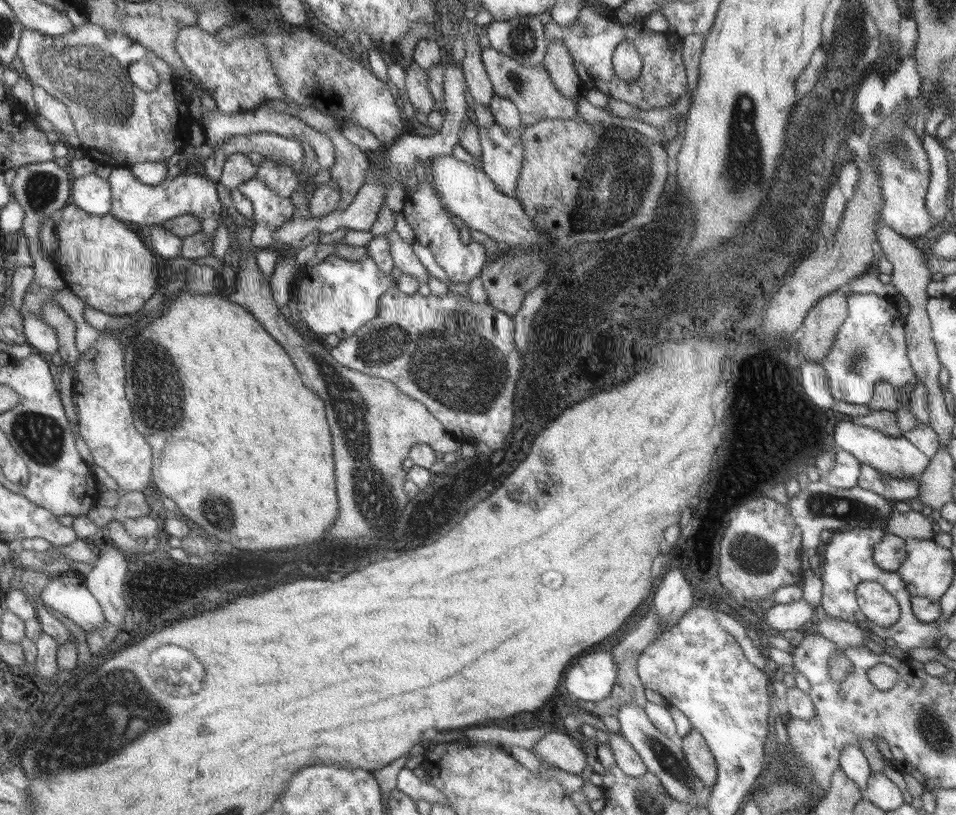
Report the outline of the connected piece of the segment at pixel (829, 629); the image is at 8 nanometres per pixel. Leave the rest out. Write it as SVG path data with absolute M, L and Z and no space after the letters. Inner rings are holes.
M828 614L823 620L816 622L815 633L835 642L841 650L866 645L865 638L869 637L856 623L830 617Z

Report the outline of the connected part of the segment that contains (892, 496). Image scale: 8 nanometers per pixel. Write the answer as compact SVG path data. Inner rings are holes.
M862 463L858 485L864 490L880 494L892 502L906 501L913 503L920 494L920 475L914 477L890 477L874 467Z

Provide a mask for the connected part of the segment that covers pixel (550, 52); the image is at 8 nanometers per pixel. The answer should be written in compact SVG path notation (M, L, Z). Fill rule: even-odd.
M556 40L547 43L547 54L544 56L544 67L550 75L550 81L554 81L554 87L566 97L583 95L580 79L574 69L574 58L570 57L568 47L564 41Z

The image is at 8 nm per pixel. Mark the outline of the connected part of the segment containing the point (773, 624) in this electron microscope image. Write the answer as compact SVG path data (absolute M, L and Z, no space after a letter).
M803 598L790 604L776 604L768 608L762 618L770 630L781 634L786 630L801 630L810 621L816 608Z

